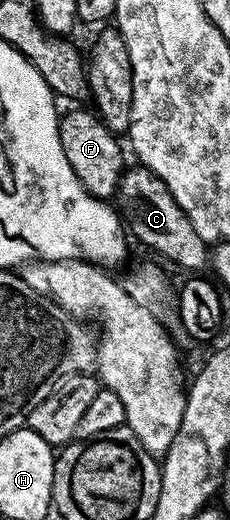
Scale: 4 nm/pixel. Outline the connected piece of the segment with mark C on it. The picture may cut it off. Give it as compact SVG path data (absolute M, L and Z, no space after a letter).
M139 163L133 166L133 169L132 166L125 168L120 174L118 190L118 209L130 233L132 228L133 235L142 244L149 245L154 251L153 254L161 253L166 260L173 261L184 269L192 269L188 271L204 271L204 268L207 270L210 265L209 242L204 241L198 231L194 231L194 223L190 223L182 207L178 207L166 183L162 183L162 179L158 179L158 175L154 175L154 171L146 166Z

